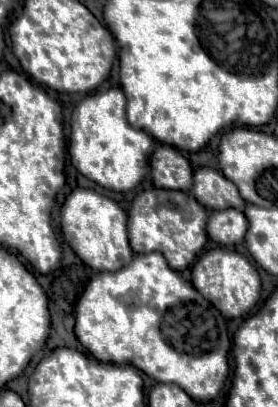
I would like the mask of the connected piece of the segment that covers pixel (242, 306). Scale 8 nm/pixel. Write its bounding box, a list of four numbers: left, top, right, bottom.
[192,248,261,318]

